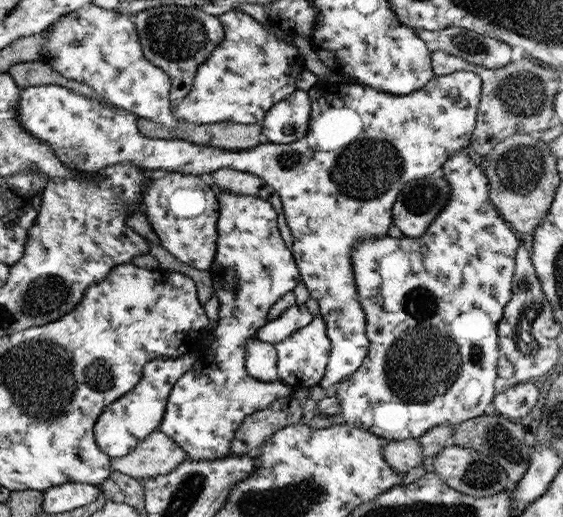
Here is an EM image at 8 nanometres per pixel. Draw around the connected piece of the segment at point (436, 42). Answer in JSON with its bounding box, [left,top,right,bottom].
[416,28,511,69]

